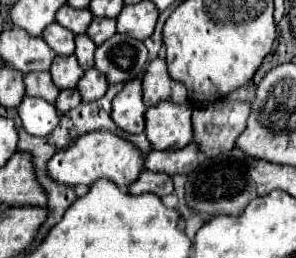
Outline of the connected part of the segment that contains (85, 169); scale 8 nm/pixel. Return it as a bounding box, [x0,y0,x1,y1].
[48,131,144,191]

